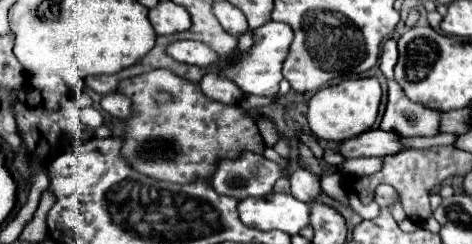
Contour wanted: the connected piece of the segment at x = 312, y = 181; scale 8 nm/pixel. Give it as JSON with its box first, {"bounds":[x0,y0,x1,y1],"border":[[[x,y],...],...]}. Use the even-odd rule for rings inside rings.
{"bounds":[290,168,318,202],"border":[[[298,168],[290,174],[290,194],[300,200],[300,202],[312,202],[318,196],[318,178],[306,170],[306,168]]]}

